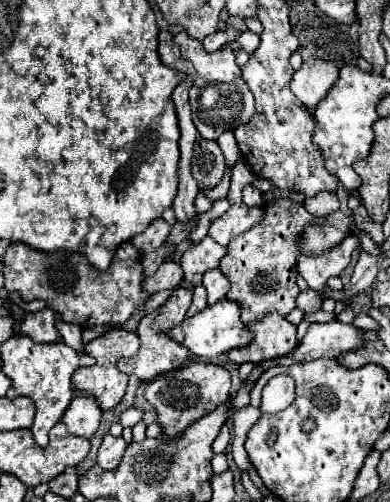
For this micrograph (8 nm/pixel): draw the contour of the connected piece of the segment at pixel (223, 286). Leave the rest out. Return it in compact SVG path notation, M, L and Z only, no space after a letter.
M220 269L206 271L202 285L208 291L208 305L214 305L216 301L224 299L228 289L230 289L230 281L228 281L228 277L224 277L224 273Z

